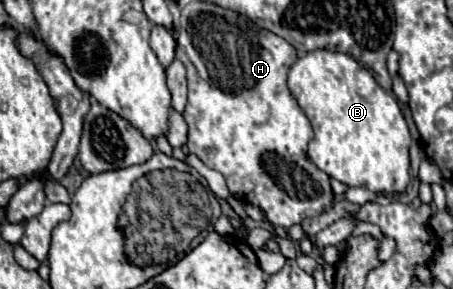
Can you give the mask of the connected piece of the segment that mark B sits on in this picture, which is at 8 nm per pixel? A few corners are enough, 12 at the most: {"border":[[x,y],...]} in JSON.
{"border":[[310,51],[288,85],[308,157],[348,187],[408,187],[410,131],[350,55]]}

